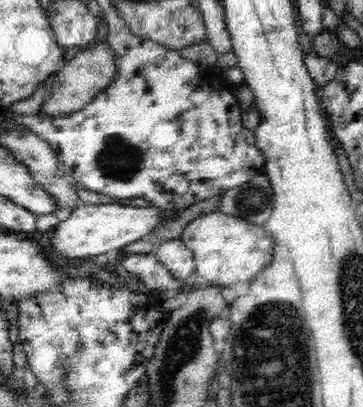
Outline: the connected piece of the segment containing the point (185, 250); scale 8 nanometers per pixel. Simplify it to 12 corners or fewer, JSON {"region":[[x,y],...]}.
{"region":[[181,238],[155,255],[176,280],[195,271],[193,252]]}

